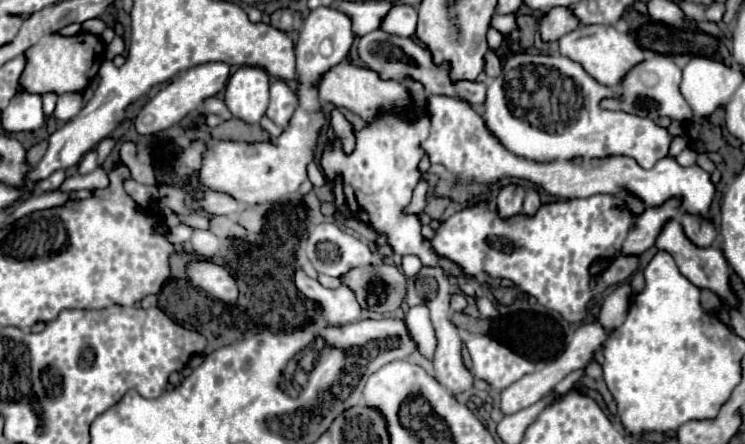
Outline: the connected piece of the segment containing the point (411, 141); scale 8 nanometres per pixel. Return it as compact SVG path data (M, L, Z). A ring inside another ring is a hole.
M407 78L405 88L411 96L411 104L407 108L393 116L377 114L365 128L353 130L355 148L349 154L343 150L341 138L327 142L321 156L321 168L329 184L341 180L345 202L351 214L363 224L371 226L375 232L385 234L389 246L397 254L415 254L425 266L437 266L437 254L433 252L431 242L421 234L419 214L405 214L405 208L411 202L411 194L421 180L419 162L425 152L421 144L429 138L431 130L431 116L427 112L429 98L425 86L419 80Z

